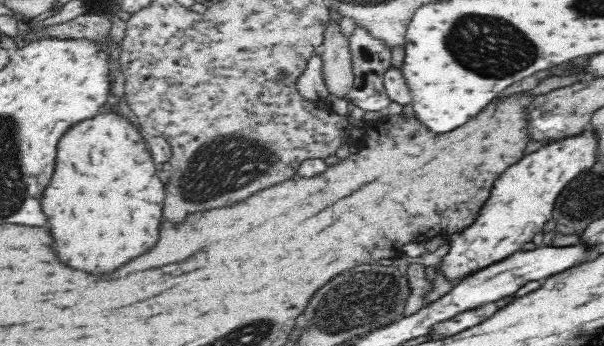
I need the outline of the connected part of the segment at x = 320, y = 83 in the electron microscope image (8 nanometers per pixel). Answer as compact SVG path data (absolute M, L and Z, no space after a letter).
M319 51L309 58L305 71L297 78L297 89L303 101L324 101L330 94L326 88Z

